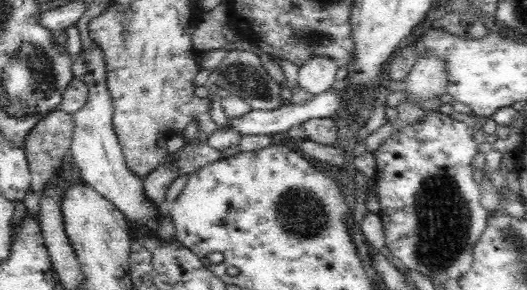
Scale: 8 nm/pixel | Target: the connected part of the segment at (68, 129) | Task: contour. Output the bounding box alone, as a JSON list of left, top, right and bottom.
[24,106,75,194]

